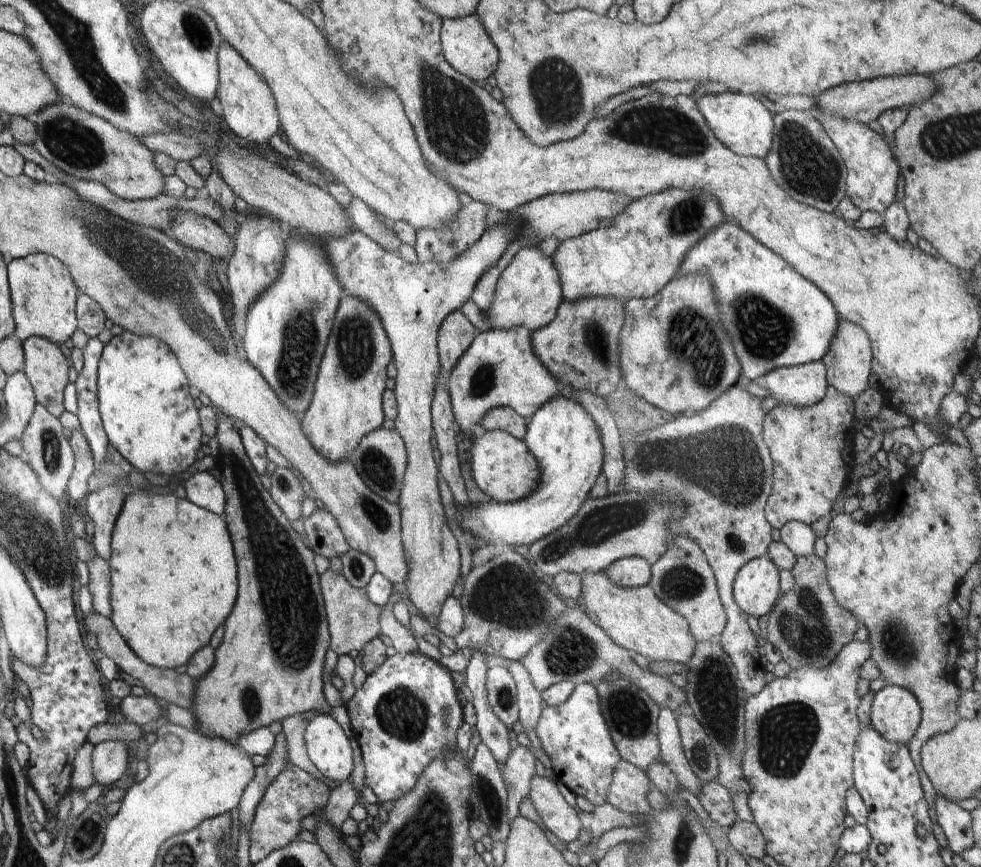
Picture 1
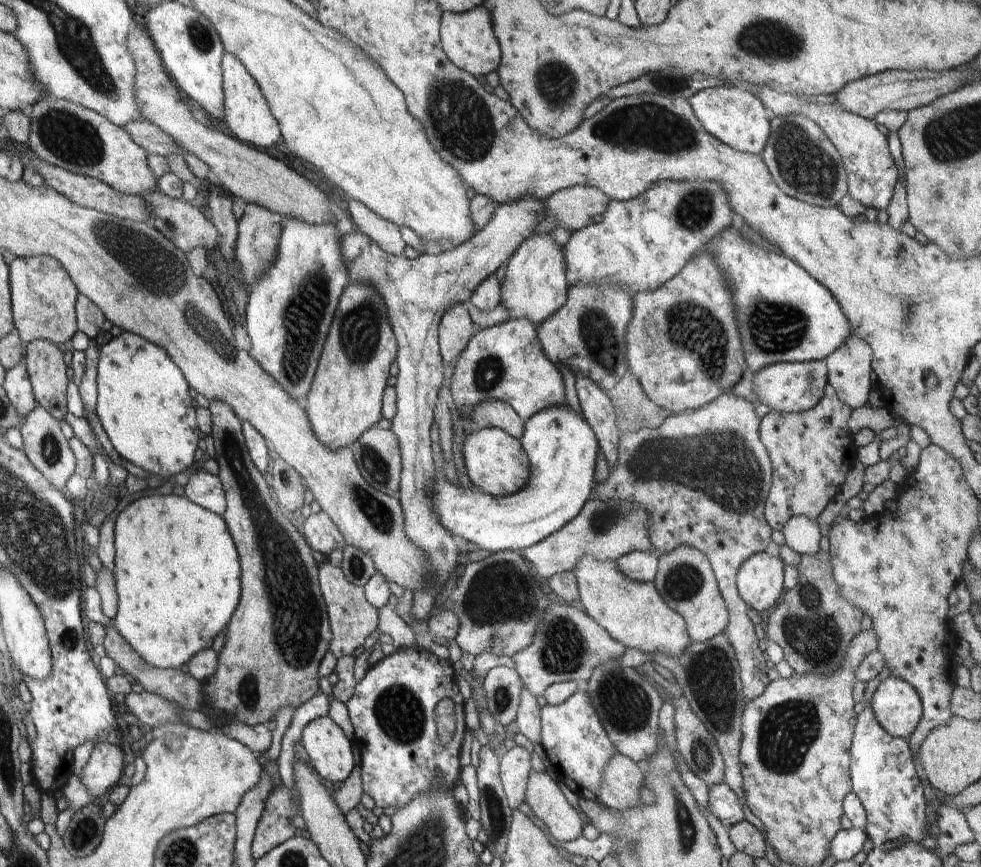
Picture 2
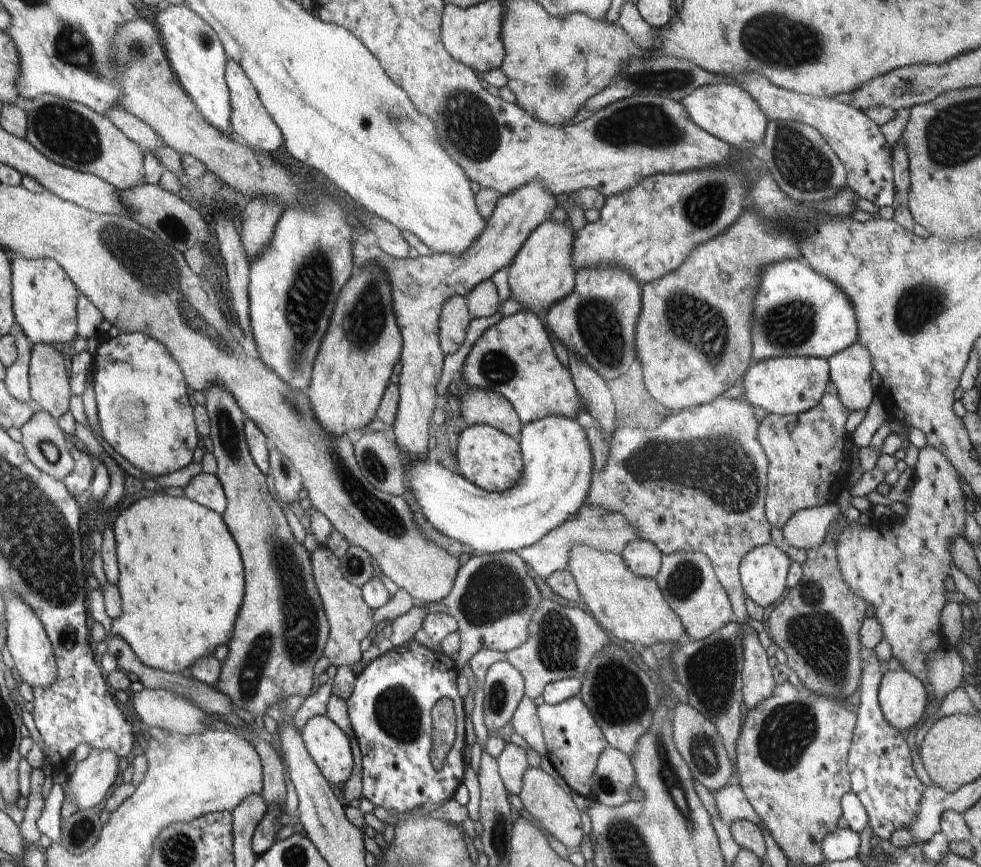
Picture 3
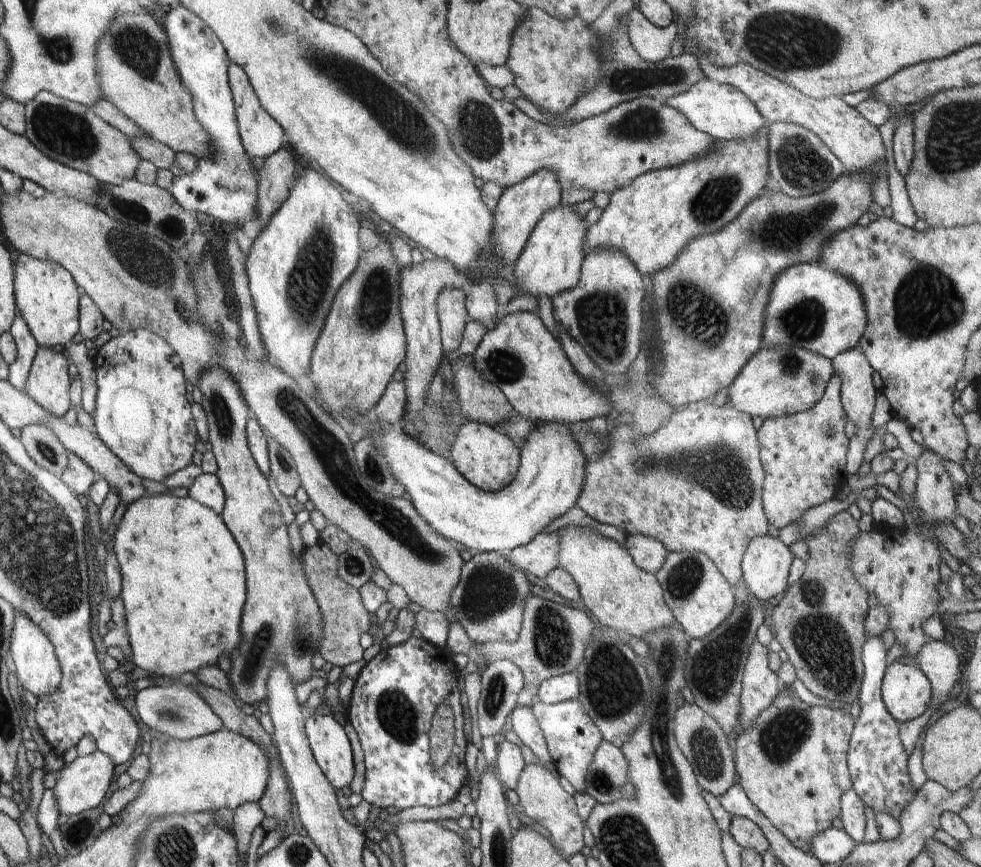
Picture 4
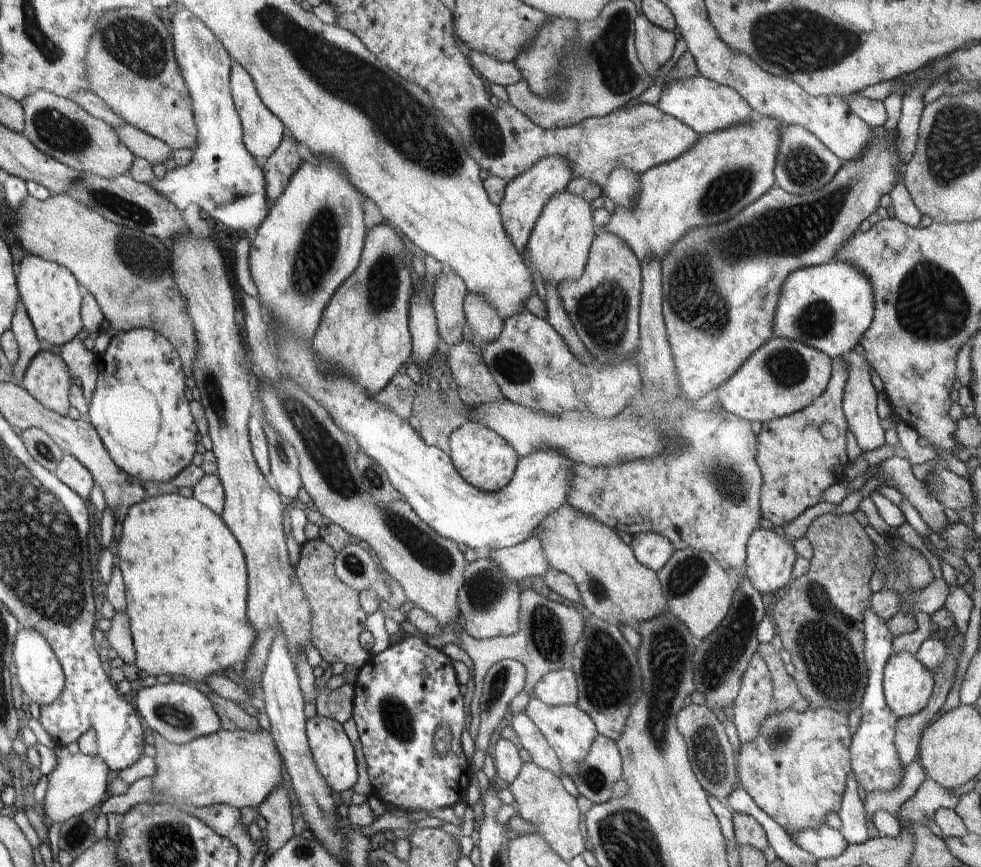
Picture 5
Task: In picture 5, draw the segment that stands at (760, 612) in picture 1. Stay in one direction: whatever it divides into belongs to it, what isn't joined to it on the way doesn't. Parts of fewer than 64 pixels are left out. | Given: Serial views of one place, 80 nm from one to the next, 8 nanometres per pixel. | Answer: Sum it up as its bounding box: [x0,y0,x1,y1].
[744,529,797,595]

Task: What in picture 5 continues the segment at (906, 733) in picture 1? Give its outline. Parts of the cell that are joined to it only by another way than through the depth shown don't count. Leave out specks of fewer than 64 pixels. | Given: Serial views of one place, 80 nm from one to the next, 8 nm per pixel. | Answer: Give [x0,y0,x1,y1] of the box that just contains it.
[883,653,935,719]

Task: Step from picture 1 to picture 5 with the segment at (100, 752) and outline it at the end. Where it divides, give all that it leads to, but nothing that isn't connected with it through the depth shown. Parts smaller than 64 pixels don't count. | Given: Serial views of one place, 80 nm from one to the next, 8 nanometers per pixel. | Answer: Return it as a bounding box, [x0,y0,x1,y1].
[43,747,109,825]

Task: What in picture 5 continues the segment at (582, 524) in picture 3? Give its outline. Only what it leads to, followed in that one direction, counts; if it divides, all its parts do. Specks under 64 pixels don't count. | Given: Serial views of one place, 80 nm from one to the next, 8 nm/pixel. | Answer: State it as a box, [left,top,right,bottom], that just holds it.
[489,535,550,582]

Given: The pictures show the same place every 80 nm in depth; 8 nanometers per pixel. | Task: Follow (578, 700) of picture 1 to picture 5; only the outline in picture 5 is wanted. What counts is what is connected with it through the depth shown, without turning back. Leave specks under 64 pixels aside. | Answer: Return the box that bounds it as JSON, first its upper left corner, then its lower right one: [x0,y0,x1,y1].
[524,698,599,778]

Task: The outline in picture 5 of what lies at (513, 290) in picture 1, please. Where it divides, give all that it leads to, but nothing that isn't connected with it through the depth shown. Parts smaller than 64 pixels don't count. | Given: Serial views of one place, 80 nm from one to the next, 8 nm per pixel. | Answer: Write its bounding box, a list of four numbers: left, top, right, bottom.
[524,192,596,285]

